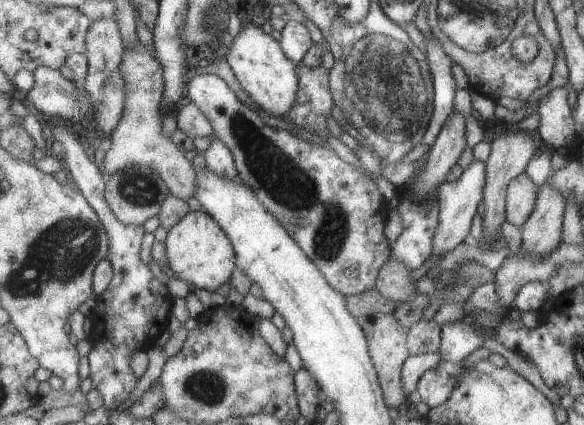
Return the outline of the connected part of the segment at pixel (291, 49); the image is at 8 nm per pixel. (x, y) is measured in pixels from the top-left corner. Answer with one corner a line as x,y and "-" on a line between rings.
286,18
285,24
277,41
284,55
294,63
300,63
312,41
302,22

